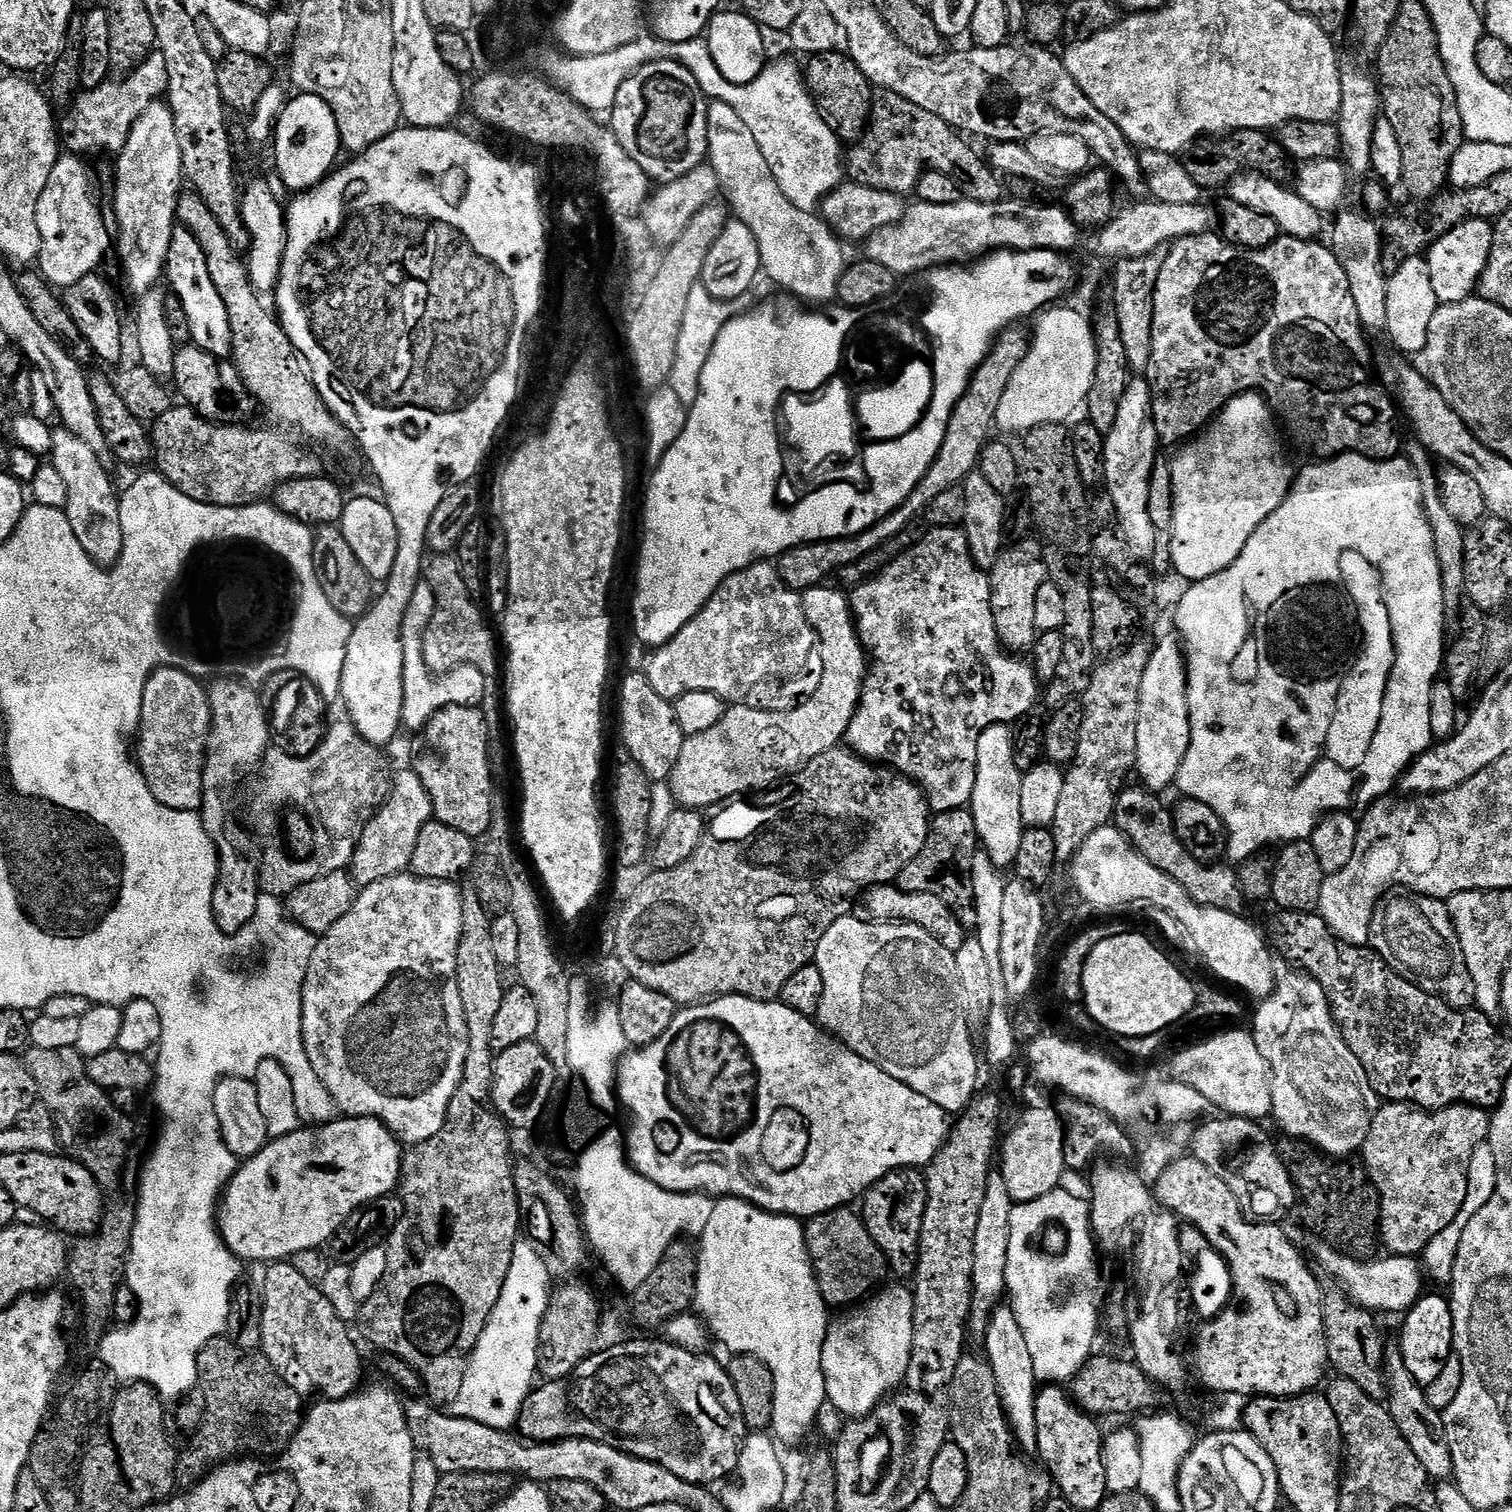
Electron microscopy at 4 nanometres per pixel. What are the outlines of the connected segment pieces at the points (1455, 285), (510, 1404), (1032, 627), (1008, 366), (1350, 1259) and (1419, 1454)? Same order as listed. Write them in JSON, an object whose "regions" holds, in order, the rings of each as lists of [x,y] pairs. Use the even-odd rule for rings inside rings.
{"regions":[[[[1469,219],[1438,238],[1426,253],[1428,277],[1434,286],[1440,304],[1457,304],[1473,299],[1478,285],[1484,279],[1488,261],[1492,259],[1494,228],[1487,220]]],[[[517,1243],[512,1249],[512,1261],[504,1279],[498,1302],[484,1323],[482,1334],[478,1338],[476,1348],[468,1357],[468,1369],[454,1371],[451,1378],[454,1382],[462,1381],[455,1389],[456,1401],[450,1407],[451,1415],[470,1418],[474,1422],[482,1422],[491,1428],[511,1429],[520,1419],[520,1411],[526,1402],[529,1392],[533,1391],[532,1379],[537,1379],[539,1356],[541,1354],[539,1342],[539,1328],[542,1326],[543,1316],[547,1312],[550,1295],[550,1279],[546,1266],[539,1255],[532,1256],[526,1245]]],[[[1032,538],[1020,540],[1020,544],[1013,552],[1003,551],[997,558],[989,573],[991,586],[992,617],[995,618],[996,636],[1001,645],[1013,653],[1022,654],[1026,648],[1031,649],[1037,641],[1038,630],[1036,626],[1037,593],[1044,586],[1047,571],[1041,562],[1043,545]]],[[[1004,334],[997,339],[988,357],[980,363],[980,368],[972,377],[968,391],[956,404],[952,420],[948,424],[948,433],[942,442],[942,450],[936,461],[930,466],[928,473],[919,486],[912,491],[907,500],[899,508],[893,510],[884,520],[879,520],[872,528],[868,528],[857,536],[846,536],[842,540],[820,540],[817,544],[800,544],[788,552],[783,552],[775,561],[774,567],[784,587],[791,592],[803,594],[811,588],[819,588],[827,578],[835,577],[836,571],[842,566],[850,566],[854,562],[868,558],[871,552],[879,550],[883,544],[888,544],[916,515],[925,511],[928,504],[934,501],[943,491],[963,485],[969,475],[977,471],[980,462],[980,452],[988,444],[991,432],[994,432],[994,421],[998,404],[1006,390],[1010,378],[1014,378],[1014,370],[1024,361],[1029,345],[1024,344],[1020,336]]],[[[1324,1246],[1321,1249],[1321,1266],[1336,1279],[1338,1287],[1344,1288],[1345,1293],[1343,1292],[1343,1295],[1358,1308],[1365,1309],[1373,1314],[1379,1313],[1379,1308],[1401,1308],[1401,1310],[1407,1310],[1420,1299],[1425,1291],[1424,1280],[1420,1277],[1420,1272],[1422,1273],[1421,1265],[1419,1263],[1416,1265],[1417,1261],[1411,1256],[1393,1255],[1388,1258],[1392,1260],[1386,1261],[1385,1264],[1368,1264],[1372,1262],[1365,1262],[1363,1259],[1354,1256],[1345,1256],[1343,1252],[1338,1252],[1334,1248]]],[[[1392,1340],[1388,1347],[1383,1348],[1382,1358],[1382,1367],[1385,1371],[1386,1408],[1395,1429],[1400,1436],[1406,1438],[1411,1451],[1431,1479],[1438,1478],[1440,1482],[1449,1479],[1453,1475],[1454,1468],[1448,1442],[1445,1440],[1441,1413],[1429,1404],[1425,1389],[1406,1369],[1399,1341]]]]}

